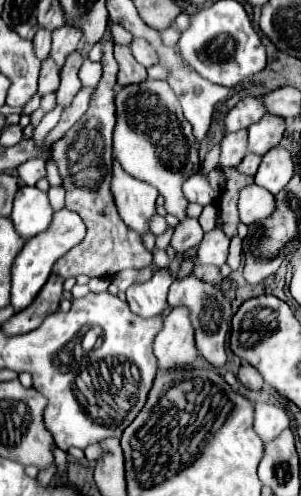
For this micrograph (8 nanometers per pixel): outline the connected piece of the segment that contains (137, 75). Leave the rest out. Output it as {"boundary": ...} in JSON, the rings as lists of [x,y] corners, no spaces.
{"boundary":[[[116,45],[114,47],[114,57],[120,65],[120,71],[118,71],[118,87],[126,87],[126,85],[136,85],[136,83],[142,83],[148,79],[146,75],[146,67],[142,67],[130,53],[128,47],[120,47]]]}

